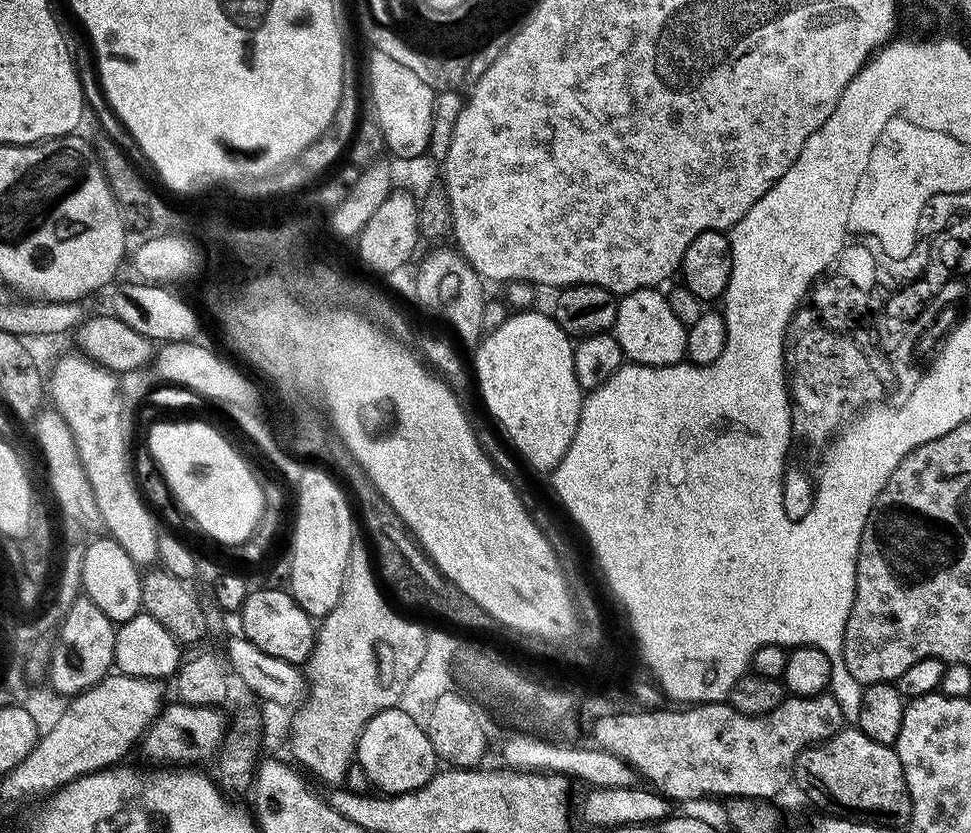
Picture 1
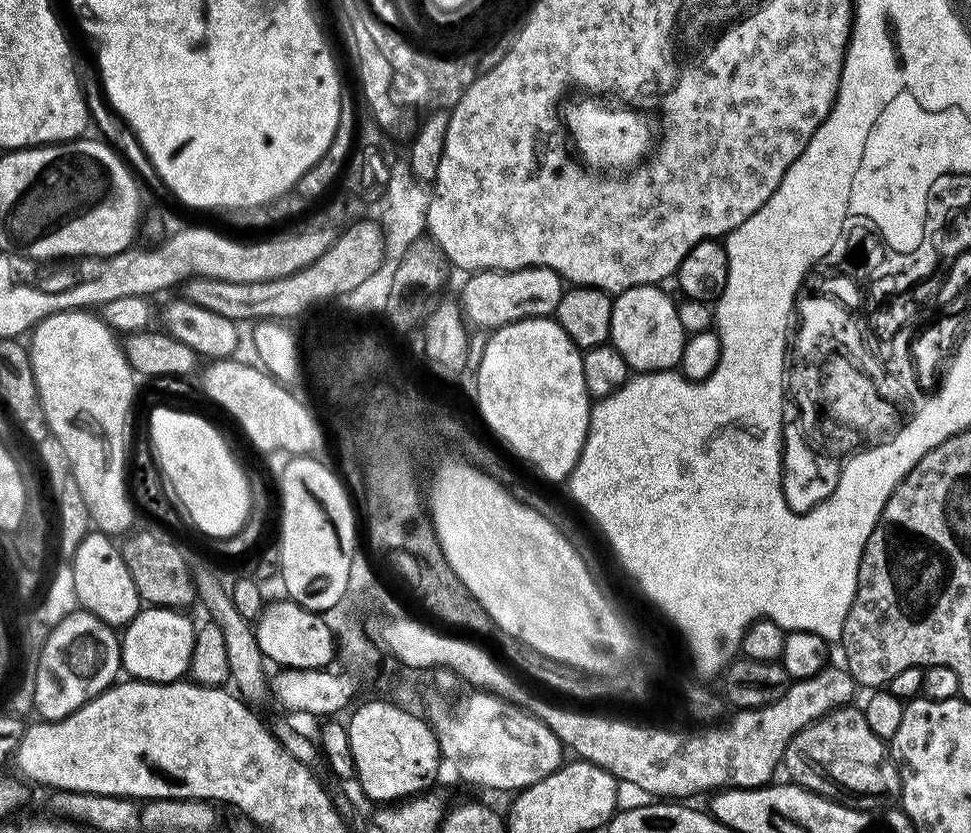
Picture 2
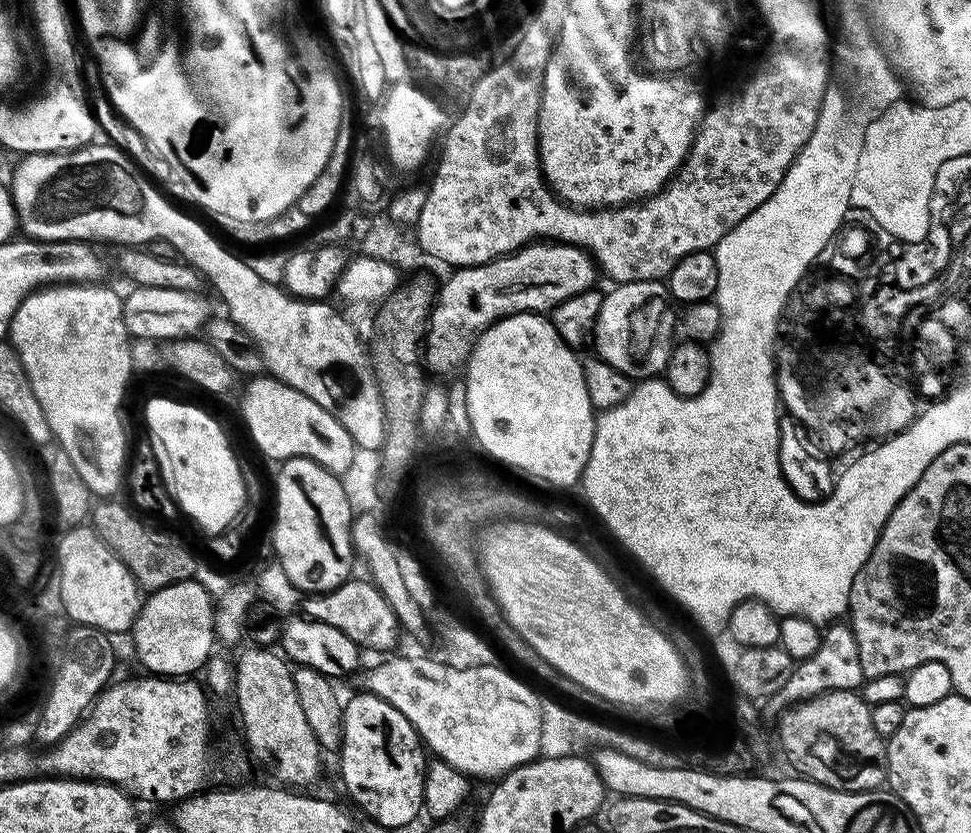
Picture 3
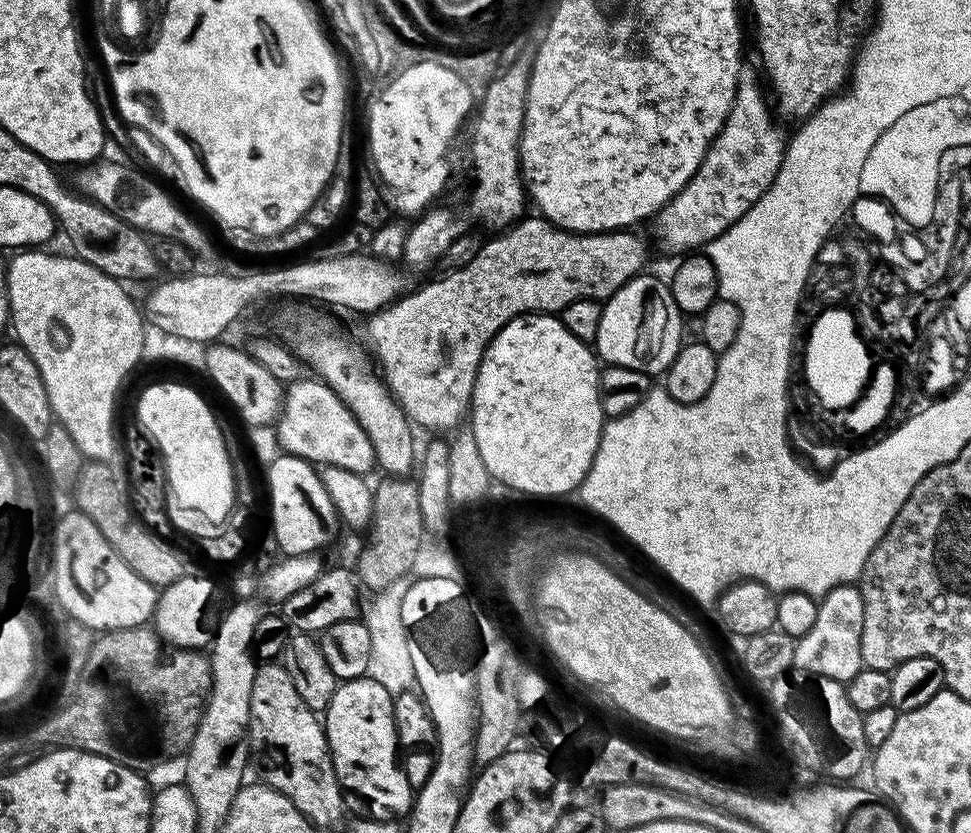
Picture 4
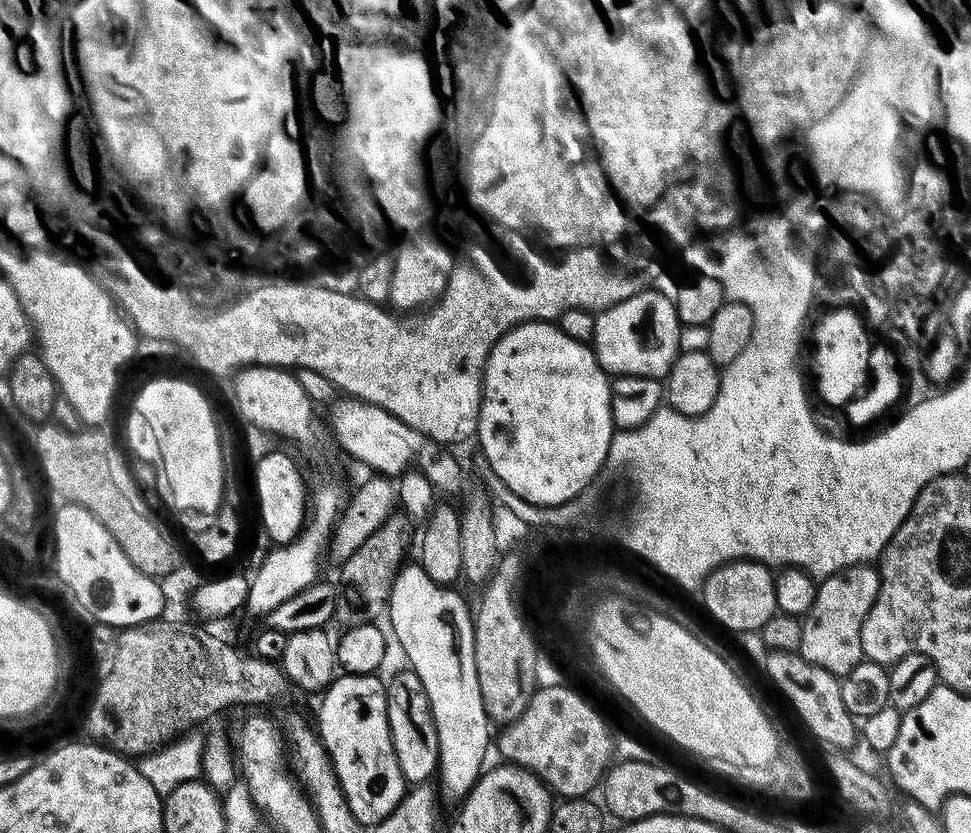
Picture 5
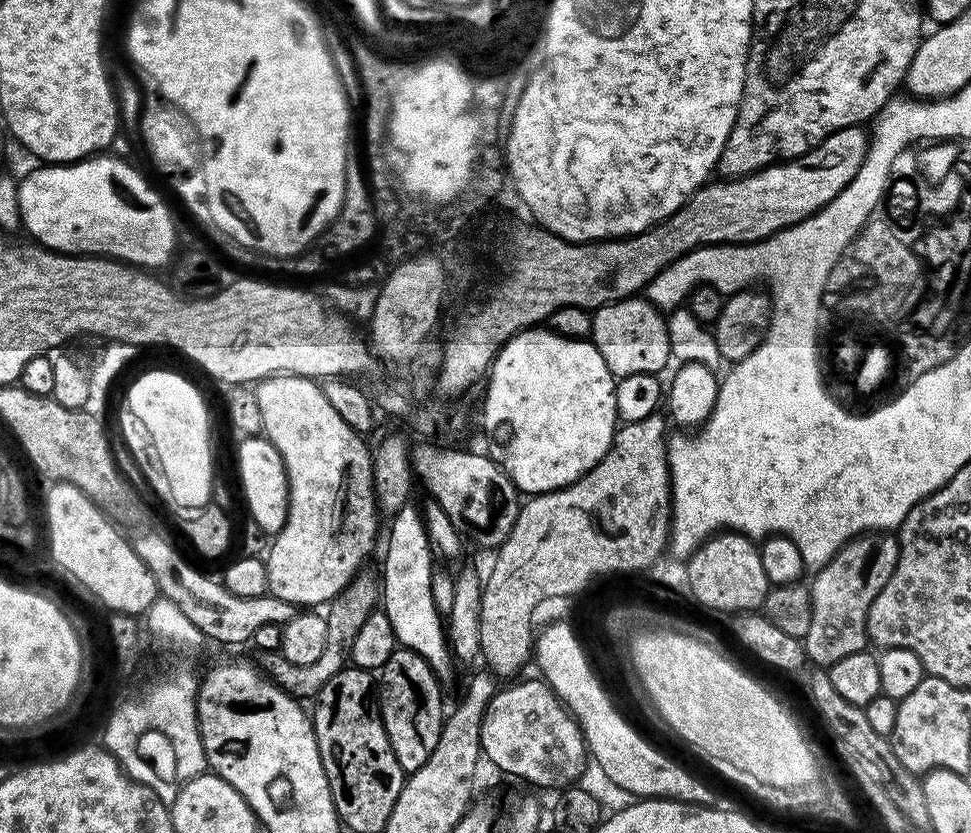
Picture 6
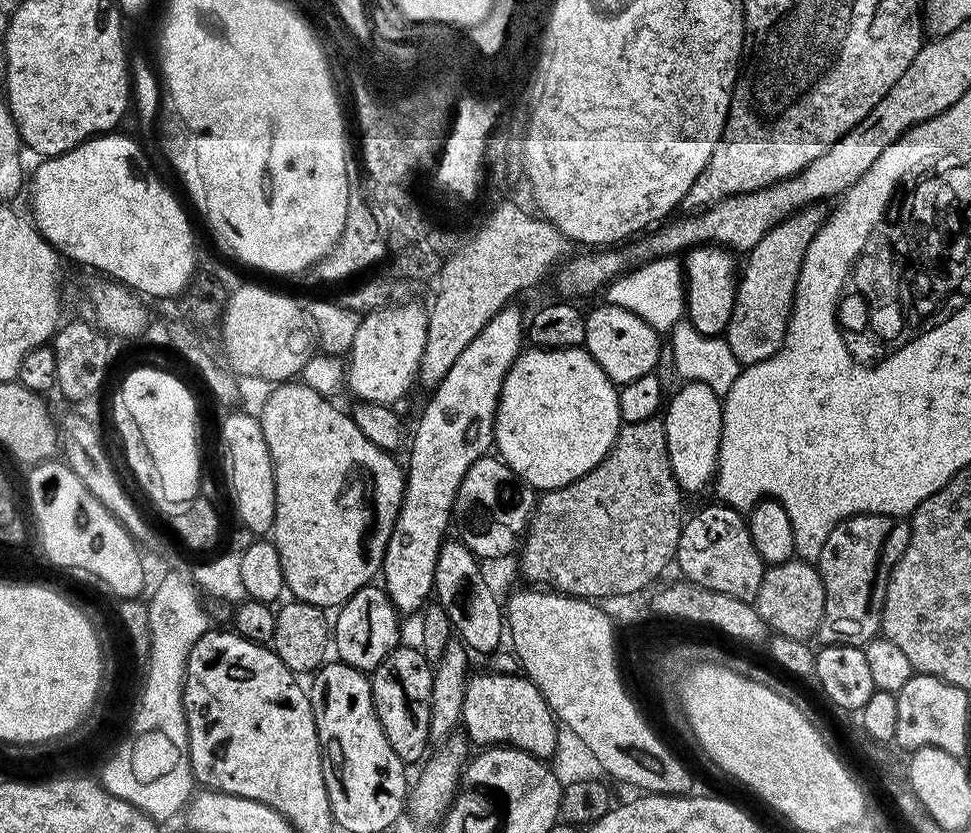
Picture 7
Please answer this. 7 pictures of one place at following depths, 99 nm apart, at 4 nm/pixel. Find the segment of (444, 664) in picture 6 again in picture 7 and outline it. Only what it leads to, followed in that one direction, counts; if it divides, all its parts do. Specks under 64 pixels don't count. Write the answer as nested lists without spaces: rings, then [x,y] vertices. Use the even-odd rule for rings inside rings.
[[[506,306],[458,354],[454,366],[439,384],[431,389],[432,397],[424,404],[424,413],[416,424],[416,433],[411,433],[412,449],[406,460],[406,483],[404,485],[404,500],[400,504],[400,513],[394,522],[394,530],[390,534],[390,542],[386,546],[384,566],[382,569],[382,587],[389,596],[424,596],[433,591],[435,582],[435,563],[438,562],[439,548],[448,528],[448,520],[453,519],[456,506],[456,491],[460,489],[462,478],[466,478],[466,470],[478,462],[478,458],[489,455],[494,444],[496,431],[496,407],[500,401],[500,390],[504,376],[510,366],[520,357],[522,345],[526,340],[526,316],[513,306]]]

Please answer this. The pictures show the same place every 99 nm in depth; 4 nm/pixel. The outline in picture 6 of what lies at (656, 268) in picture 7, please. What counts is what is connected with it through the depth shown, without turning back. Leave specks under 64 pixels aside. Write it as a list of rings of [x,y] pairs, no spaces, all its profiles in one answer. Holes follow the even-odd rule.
[[[713,244],[710,248],[695,248],[681,260],[656,273],[655,278],[646,286],[647,299],[660,310],[675,310],[691,297],[699,285],[696,283],[700,276],[708,283],[705,285],[728,294],[751,289],[753,285],[750,283],[750,260],[752,244]]]

